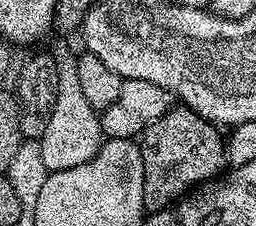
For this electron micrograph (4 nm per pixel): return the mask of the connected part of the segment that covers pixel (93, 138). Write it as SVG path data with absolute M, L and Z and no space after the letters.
M59 36L58 40L48 49L48 54L55 64L56 89L54 103L44 131L38 138L38 145L41 150L42 163L46 165L50 173L85 164L96 155L104 140L99 112L82 94L82 87L78 80L79 56L77 52L74 53L69 41L67 36Z

